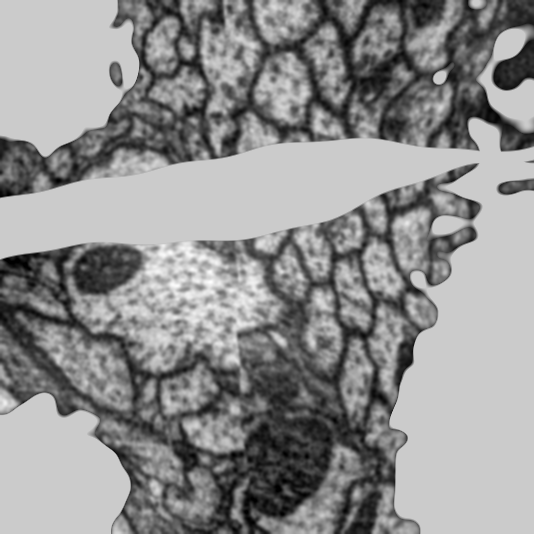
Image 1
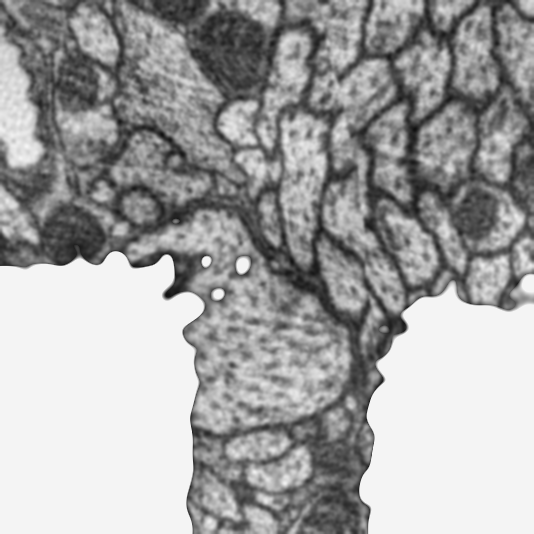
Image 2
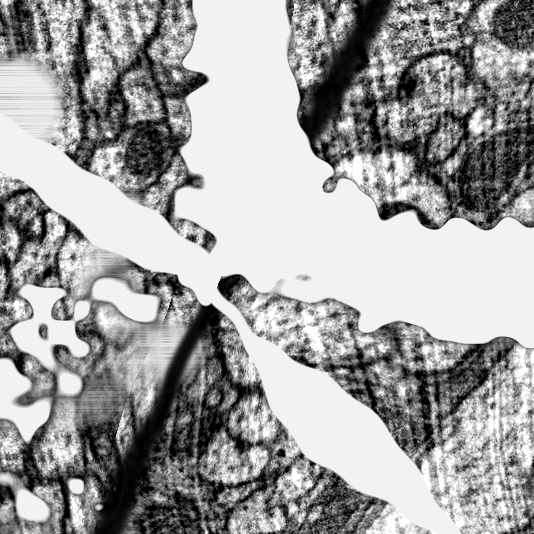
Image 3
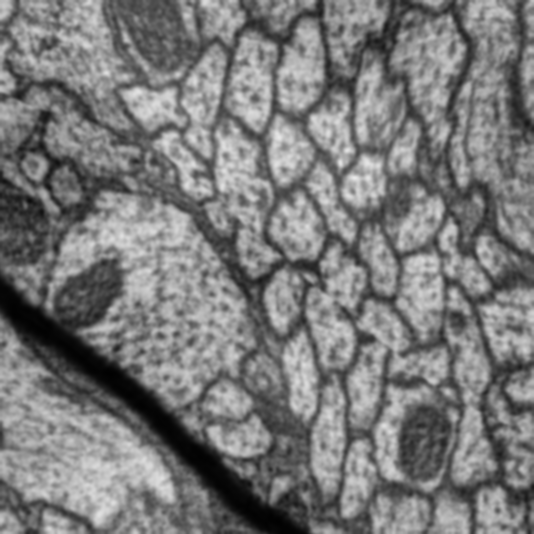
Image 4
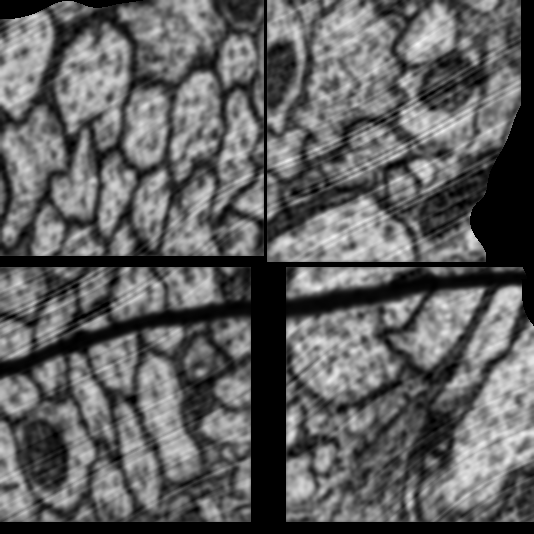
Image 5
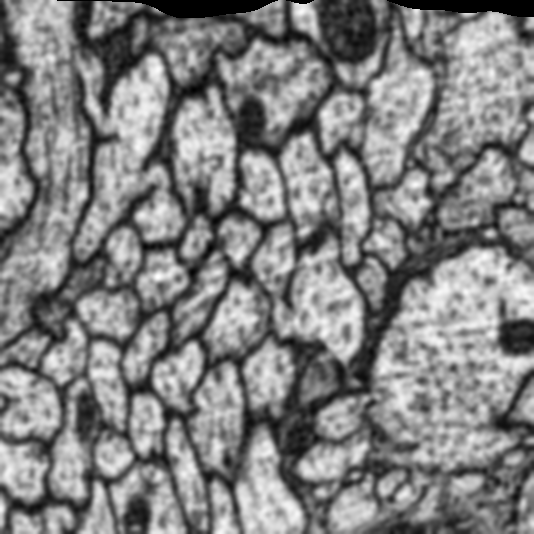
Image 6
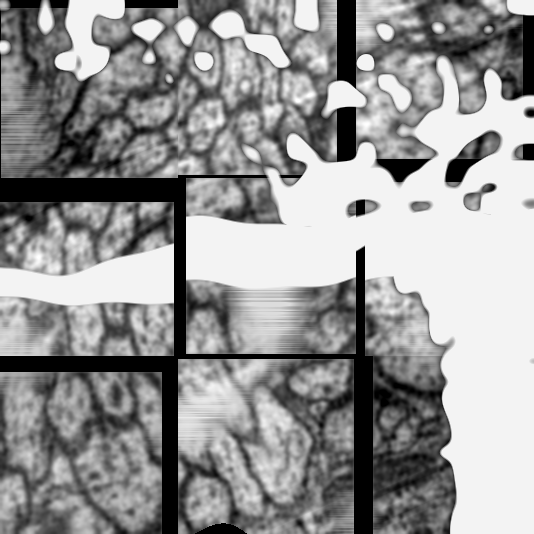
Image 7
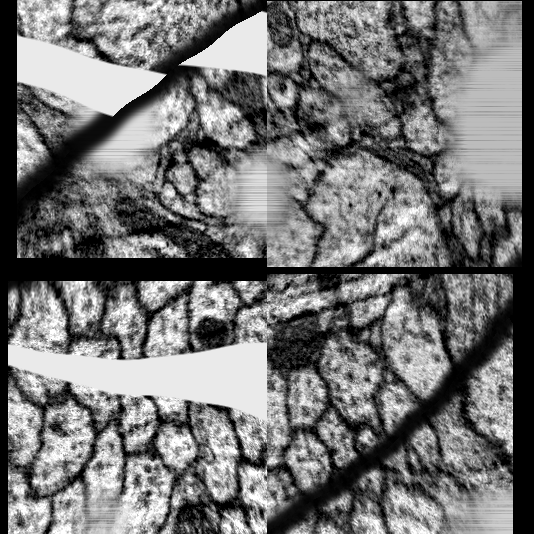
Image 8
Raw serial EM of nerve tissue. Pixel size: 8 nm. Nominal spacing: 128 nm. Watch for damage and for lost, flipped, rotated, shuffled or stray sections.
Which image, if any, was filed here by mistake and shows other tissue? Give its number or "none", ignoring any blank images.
none

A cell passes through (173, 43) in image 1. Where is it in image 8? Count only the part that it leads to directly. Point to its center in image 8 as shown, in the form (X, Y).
(423, 133)

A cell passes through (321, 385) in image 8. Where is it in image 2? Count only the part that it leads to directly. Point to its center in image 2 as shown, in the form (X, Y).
(398, 9)

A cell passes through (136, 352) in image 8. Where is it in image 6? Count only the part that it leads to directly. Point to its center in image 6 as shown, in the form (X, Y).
(149, 343)

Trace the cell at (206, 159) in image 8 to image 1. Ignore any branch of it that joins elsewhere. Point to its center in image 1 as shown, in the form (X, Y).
(200, 506)

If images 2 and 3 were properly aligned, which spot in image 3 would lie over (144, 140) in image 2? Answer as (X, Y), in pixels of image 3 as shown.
(440, 70)

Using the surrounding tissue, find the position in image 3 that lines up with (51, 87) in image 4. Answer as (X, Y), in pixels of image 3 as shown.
(438, 52)

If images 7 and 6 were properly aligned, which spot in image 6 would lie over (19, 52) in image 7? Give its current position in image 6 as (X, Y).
(27, 170)

